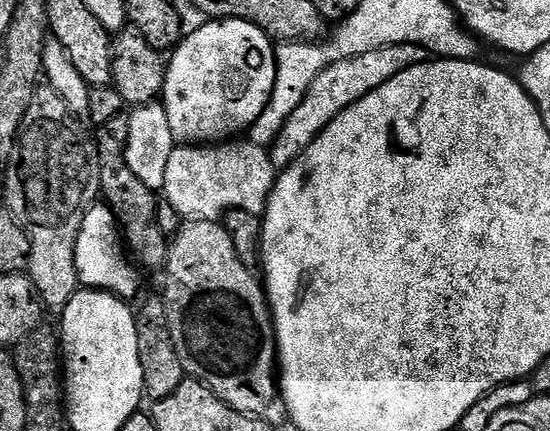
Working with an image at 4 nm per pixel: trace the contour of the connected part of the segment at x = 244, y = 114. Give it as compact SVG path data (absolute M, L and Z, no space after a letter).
M213 20L187 33L166 64L162 103L173 141L180 146L207 146L231 141L247 133L258 114L266 110L276 77L276 48L272 37L249 20Z

